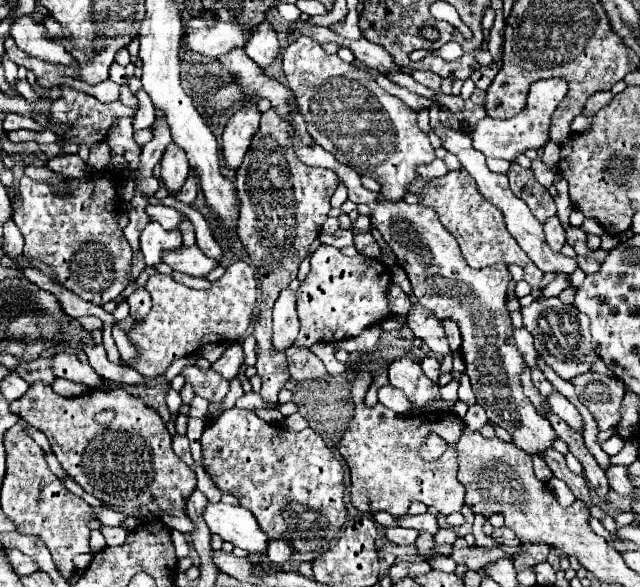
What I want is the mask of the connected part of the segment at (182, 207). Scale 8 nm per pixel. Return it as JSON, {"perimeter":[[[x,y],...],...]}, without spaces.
{"perimeter":[[[167,196],[158,200],[158,202],[168,207],[174,207],[186,214],[186,216],[190,218],[190,222],[194,224],[194,230],[196,230],[196,244],[198,244],[198,248],[200,248],[208,258],[212,258],[212,260],[216,260],[216,262],[220,264],[222,248],[220,248],[218,242],[214,240],[214,236],[212,236],[212,232],[210,232],[210,226],[206,224],[204,216],[202,216],[198,210],[194,210],[192,206],[178,202],[173,196]]]}

